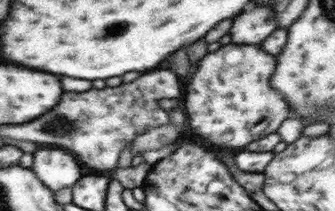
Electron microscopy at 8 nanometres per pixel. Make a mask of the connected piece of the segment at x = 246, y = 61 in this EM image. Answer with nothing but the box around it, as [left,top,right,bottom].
[185,44,295,148]

